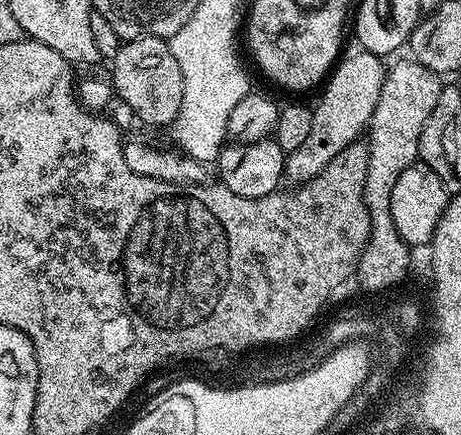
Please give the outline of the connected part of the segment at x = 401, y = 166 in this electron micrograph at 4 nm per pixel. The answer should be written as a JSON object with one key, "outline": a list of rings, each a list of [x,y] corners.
{"outline":[[[405,56],[402,62],[390,65],[385,72],[383,92],[379,92],[379,104],[367,127],[367,180],[365,181],[365,203],[373,221],[373,233],[369,243],[357,262],[356,281],[361,281],[369,290],[385,290],[388,286],[397,286],[409,274],[409,247],[395,232],[395,222],[391,220],[391,192],[395,189],[395,180],[403,176],[405,169],[419,158],[419,136],[435,100],[443,85],[442,75],[423,68],[423,64]]]}

